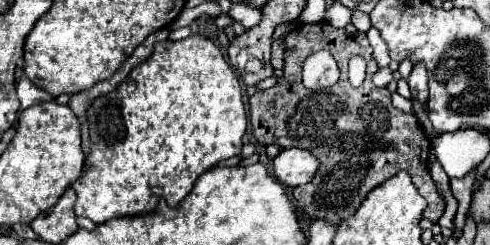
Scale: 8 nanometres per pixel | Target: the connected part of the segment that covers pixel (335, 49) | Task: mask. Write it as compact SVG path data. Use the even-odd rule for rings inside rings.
M326 22L304 24L286 36L286 72L268 90L256 90L250 98L250 122L252 134L258 144L278 144L282 148L328 148L328 156L320 156L320 168L308 186L292 190L294 202L300 210L310 214L312 220L332 220L340 224L362 204L364 196L392 178L396 172L406 170L414 182L420 184L420 194L428 200L424 218L438 222L444 214L444 202L440 200L436 186L428 172L430 140L422 132L416 116L404 114L392 106L392 94L388 88L372 84L372 76L378 64L372 58L372 48L362 48L354 38L348 38L344 30L336 30ZM318 50L328 50L340 68L340 80L330 90L308 92L302 86L302 64ZM360 54L368 62L366 80L360 88L348 82L348 60Z

